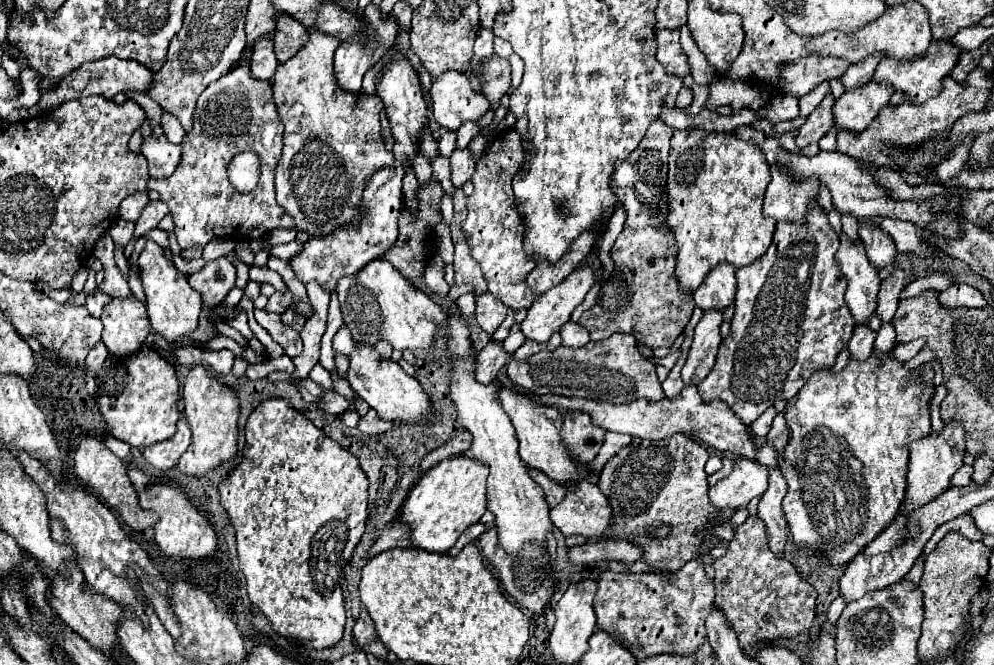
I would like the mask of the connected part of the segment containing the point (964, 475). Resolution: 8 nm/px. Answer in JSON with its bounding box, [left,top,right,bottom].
[952,466,972,486]

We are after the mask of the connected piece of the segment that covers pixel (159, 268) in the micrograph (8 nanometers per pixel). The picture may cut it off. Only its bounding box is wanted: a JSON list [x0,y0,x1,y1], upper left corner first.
[140,238,202,342]

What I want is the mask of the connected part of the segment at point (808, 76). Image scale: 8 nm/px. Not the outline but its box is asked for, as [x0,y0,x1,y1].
[780,58,850,96]

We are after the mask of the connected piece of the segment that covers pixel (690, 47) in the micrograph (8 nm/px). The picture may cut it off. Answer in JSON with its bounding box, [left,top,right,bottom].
[680,26,714,84]

